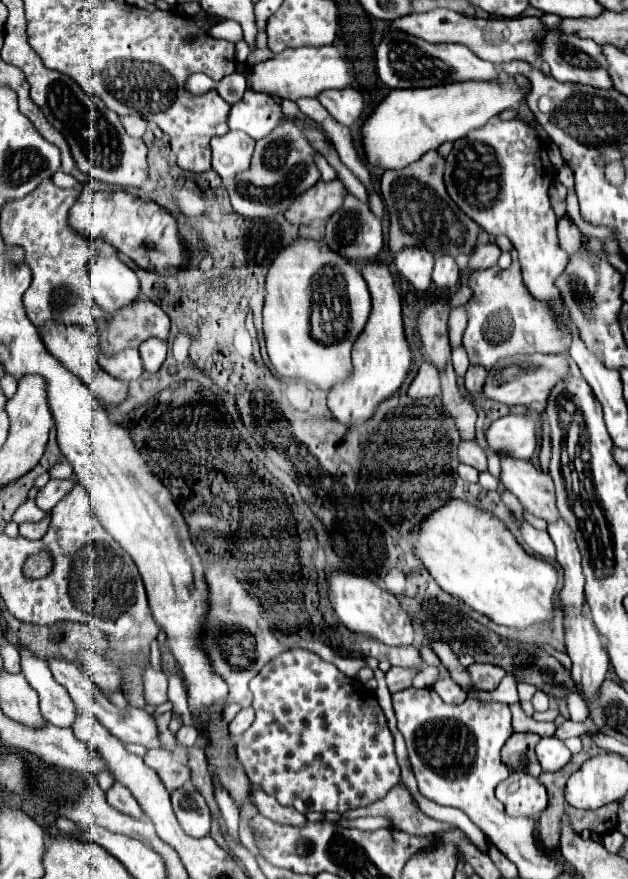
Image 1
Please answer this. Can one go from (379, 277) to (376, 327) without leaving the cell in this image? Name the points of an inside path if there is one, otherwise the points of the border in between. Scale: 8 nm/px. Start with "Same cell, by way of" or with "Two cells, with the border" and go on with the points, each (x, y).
Same cell, by way of (388, 309)

